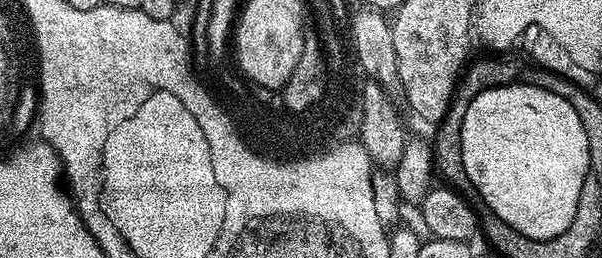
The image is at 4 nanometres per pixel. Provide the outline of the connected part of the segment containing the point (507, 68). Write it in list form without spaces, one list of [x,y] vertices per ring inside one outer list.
[[[514,57],[490,58],[494,59],[478,59],[475,63],[473,60],[461,72],[458,86],[454,89],[454,96],[450,98],[446,115],[433,128],[434,139],[432,138],[432,150],[434,152],[434,169],[437,178],[442,178],[439,180],[445,181],[454,189],[466,189],[470,187],[470,178],[462,164],[462,122],[464,121],[464,113],[468,113],[468,105],[484,89],[503,87],[506,83],[513,83],[523,78],[522,67],[514,60]]]

